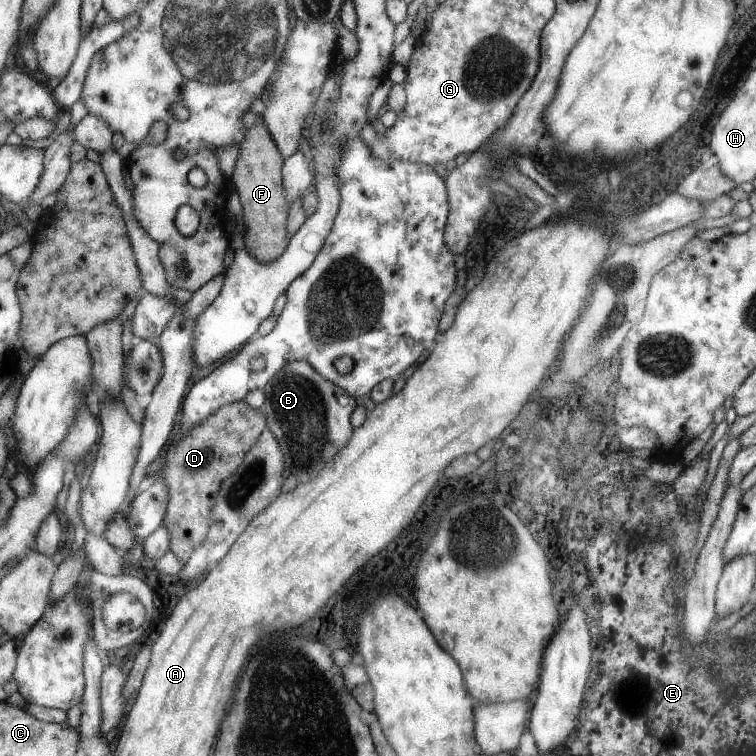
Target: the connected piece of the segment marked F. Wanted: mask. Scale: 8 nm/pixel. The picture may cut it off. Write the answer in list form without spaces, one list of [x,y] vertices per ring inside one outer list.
[[[263,114],[252,128],[248,128],[243,135],[240,154],[232,171],[232,182],[239,194],[244,213],[244,244],[250,254],[260,262],[274,262],[278,256],[285,253],[290,242],[286,221],[289,220],[289,203],[286,200],[284,182],[285,159],[278,150],[278,145],[264,124]]]

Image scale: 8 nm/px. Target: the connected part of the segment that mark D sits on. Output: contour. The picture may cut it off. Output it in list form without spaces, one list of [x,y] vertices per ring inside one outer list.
[[[242,399],[222,406],[188,434],[182,434],[182,438],[177,438],[167,449],[167,454],[162,456],[162,461],[167,463],[162,467],[162,476],[168,486],[163,525],[170,534],[169,550],[184,565],[208,534],[210,510],[216,504],[220,484],[241,466],[244,454],[254,446],[258,436],[264,432],[264,426],[266,418],[260,408],[252,408]]]

